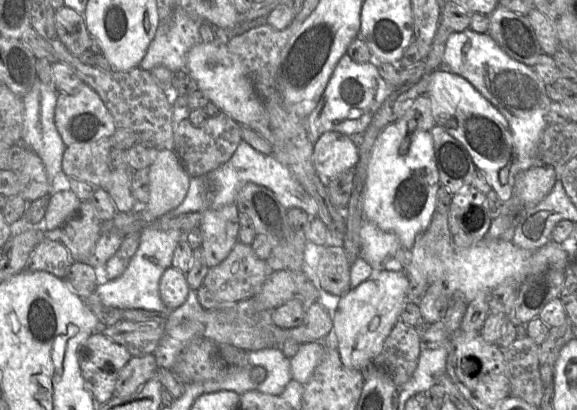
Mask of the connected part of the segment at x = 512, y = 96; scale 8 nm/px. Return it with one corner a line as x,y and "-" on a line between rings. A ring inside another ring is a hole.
470,28
450,34
443,64
470,82
506,118
514,142
511,172
516,176
533,167
538,142
548,125
547,114
552,102
545,83
533,68
508,56
488,33
477,33

